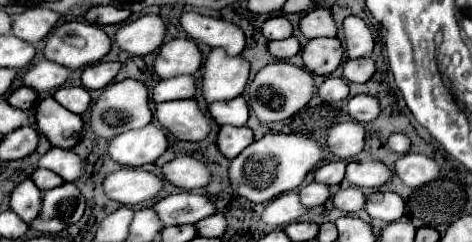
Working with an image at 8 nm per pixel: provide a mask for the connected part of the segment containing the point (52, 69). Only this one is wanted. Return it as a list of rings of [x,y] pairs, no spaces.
[[[40,59],[38,63],[30,65],[24,71],[22,79],[24,79],[26,87],[32,87],[40,93],[40,91],[52,91],[52,89],[62,87],[64,81],[68,79],[68,75],[70,75],[70,71],[66,71],[66,67],[58,67],[56,63]]]

